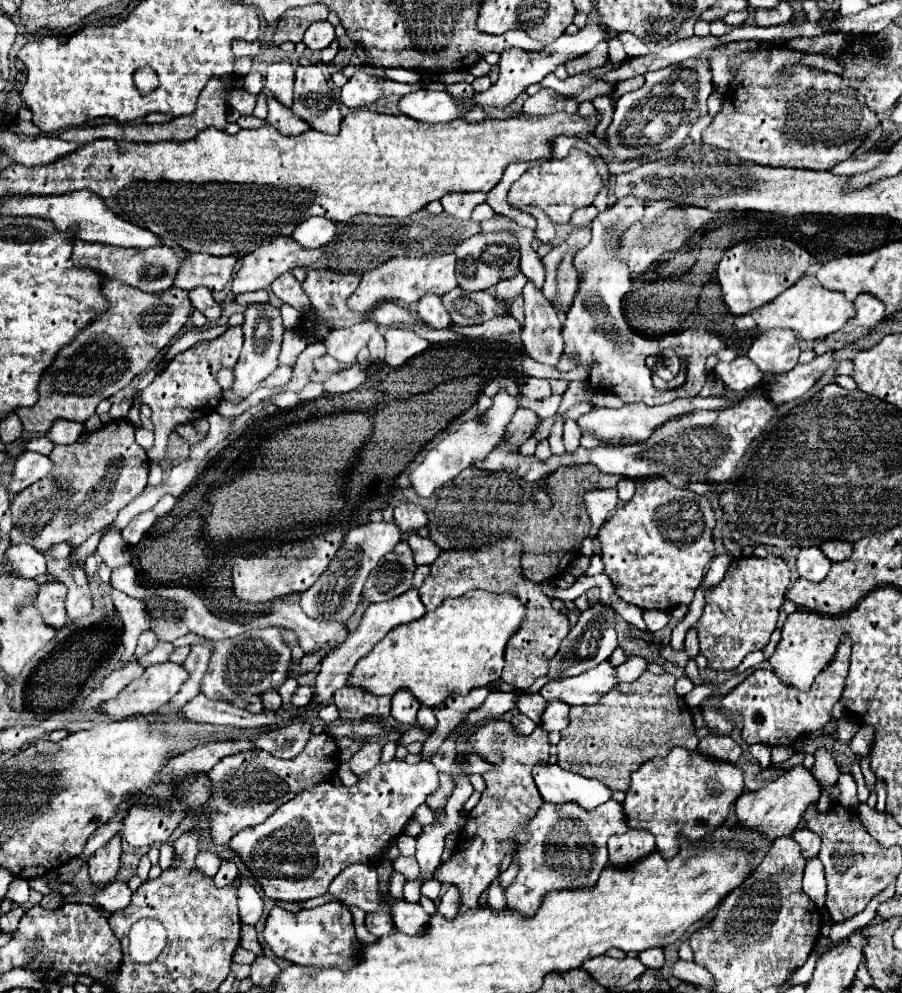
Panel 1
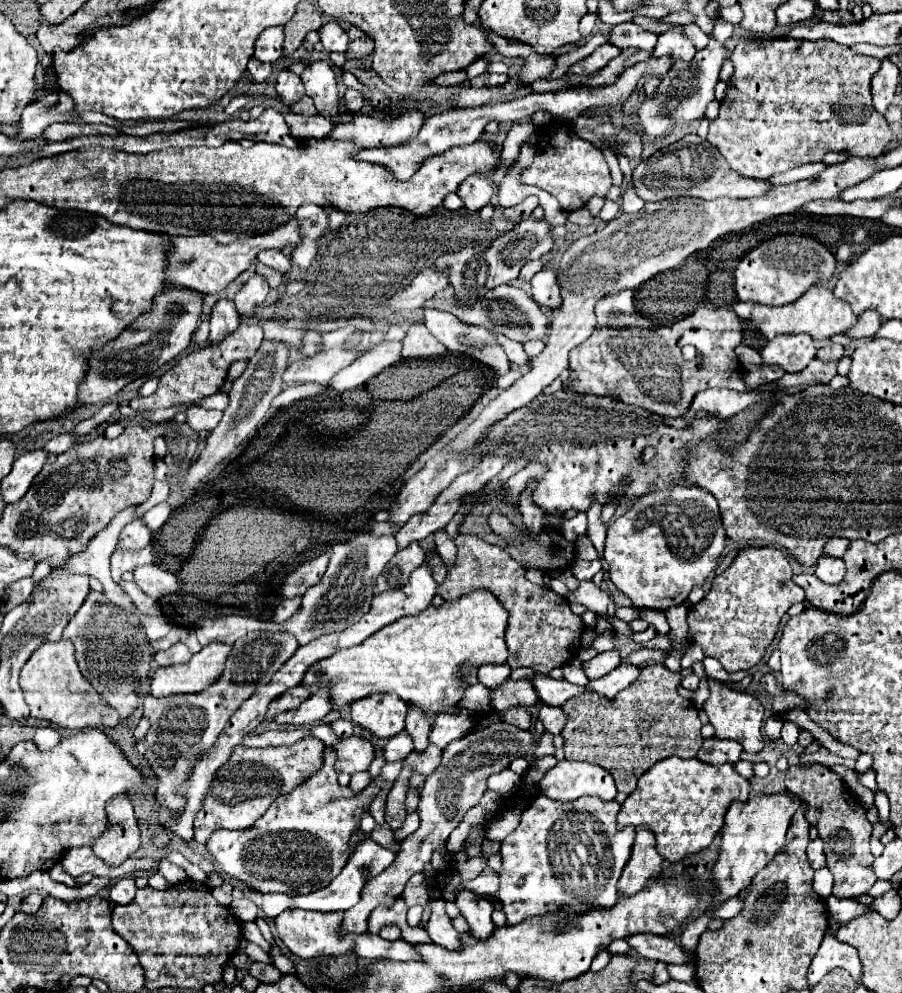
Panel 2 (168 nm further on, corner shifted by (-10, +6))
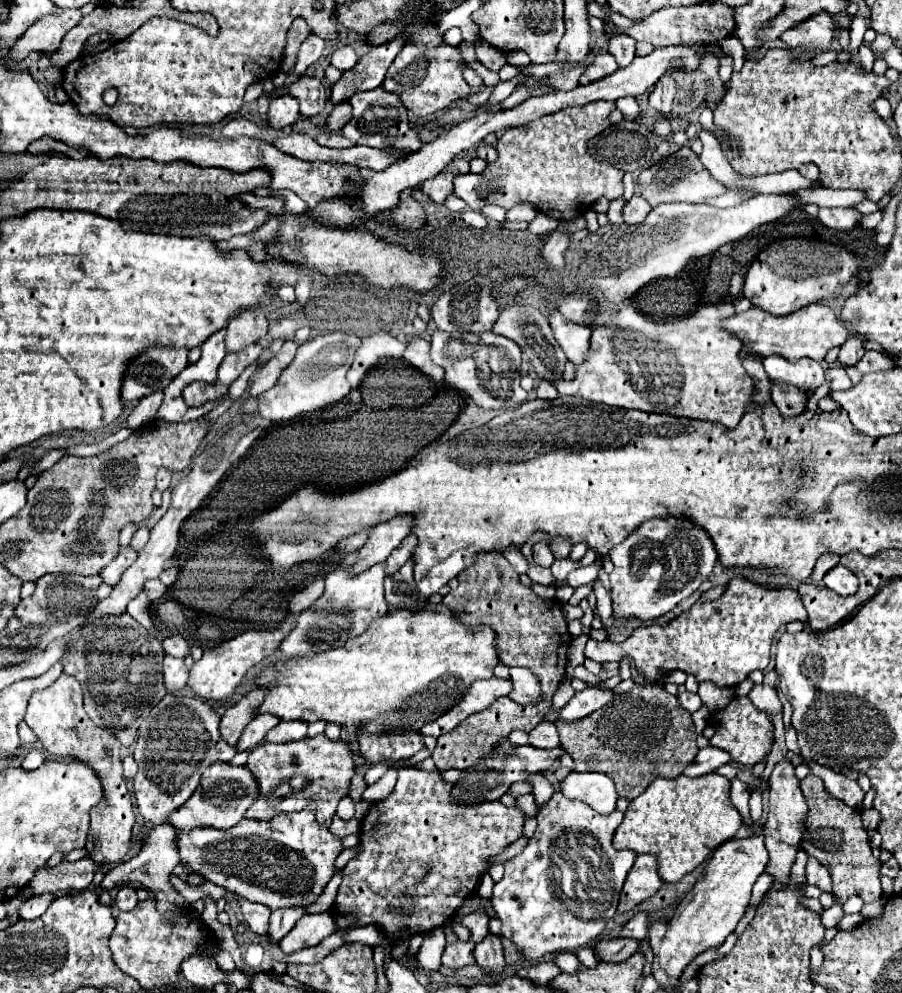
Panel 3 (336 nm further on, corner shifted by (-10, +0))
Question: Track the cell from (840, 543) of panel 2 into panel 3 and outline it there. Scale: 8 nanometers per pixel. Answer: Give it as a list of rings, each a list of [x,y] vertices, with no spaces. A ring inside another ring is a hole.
[[[824,553],[824,555],[820,555],[820,559],[816,561],[816,567],[814,567],[812,575],[810,575],[810,581],[812,583],[820,583],[822,577],[826,575],[826,571],[830,571],[832,567],[836,567],[838,563],[840,563],[840,555],[836,555],[836,553]]]

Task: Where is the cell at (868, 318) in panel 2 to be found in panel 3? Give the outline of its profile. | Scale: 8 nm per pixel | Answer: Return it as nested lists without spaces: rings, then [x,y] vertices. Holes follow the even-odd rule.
[[[850,335],[846,339],[846,343],[840,347],[840,355],[838,361],[846,367],[846,365],[854,365],[858,359],[862,359],[864,355],[864,341],[858,335]]]

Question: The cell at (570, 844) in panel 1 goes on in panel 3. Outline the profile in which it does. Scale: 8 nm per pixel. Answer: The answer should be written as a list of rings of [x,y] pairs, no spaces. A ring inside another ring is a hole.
[[[556,791],[550,799],[548,799],[548,803],[540,809],[540,813],[536,815],[536,821],[538,821],[538,827],[536,827],[536,831],[534,831],[534,835],[528,839],[528,843],[526,843],[526,847],[522,849],[522,853],[518,853],[516,857],[512,857],[512,859],[508,859],[506,863],[504,863],[504,877],[502,877],[502,881],[498,881],[496,885],[494,885],[494,895],[492,895],[492,907],[494,907],[494,911],[496,911],[496,917],[502,921],[502,935],[504,937],[508,937],[520,951],[522,951],[522,955],[526,957],[526,959],[540,959],[542,955],[546,955],[546,953],[552,953],[552,951],[574,951],[574,949],[578,949],[578,947],[584,947],[586,943],[590,943],[592,939],[596,939],[602,931],[604,931],[604,927],[606,927],[606,923],[614,917],[614,913],[616,913],[616,907],[618,907],[618,899],[620,899],[620,891],[622,891],[622,885],[624,885],[624,879],[626,879],[626,875],[628,875],[628,871],[632,869],[632,865],[634,865],[634,851],[632,849],[614,849],[614,845],[612,845],[612,837],[614,837],[614,831],[616,831],[616,827],[622,823],[622,813],[620,811],[612,811],[610,815],[600,815],[600,813],[596,813],[592,807],[588,807],[586,803],[582,803],[582,801],[570,801],[570,799],[566,799],[560,791]]]

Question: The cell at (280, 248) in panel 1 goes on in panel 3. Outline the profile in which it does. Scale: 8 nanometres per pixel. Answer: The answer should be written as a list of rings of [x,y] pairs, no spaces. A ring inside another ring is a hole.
[[[260,305],[248,307],[246,311],[240,311],[236,317],[228,323],[228,335],[226,335],[226,349],[240,351],[248,343],[254,343],[268,333],[268,319]]]

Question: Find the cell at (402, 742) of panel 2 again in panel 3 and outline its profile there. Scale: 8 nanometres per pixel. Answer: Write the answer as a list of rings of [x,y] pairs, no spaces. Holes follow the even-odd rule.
[[[382,759],[380,763],[370,765],[368,771],[366,771],[366,777],[364,777],[366,783],[368,783],[368,785],[376,783],[380,777],[384,777],[384,775],[388,773],[388,769],[392,769],[392,765],[394,765],[394,761],[390,761],[390,759]]]

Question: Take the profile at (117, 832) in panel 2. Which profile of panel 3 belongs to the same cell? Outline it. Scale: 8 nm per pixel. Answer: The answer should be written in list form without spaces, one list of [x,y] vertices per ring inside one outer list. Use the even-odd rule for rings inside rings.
[[[62,673],[60,679],[56,679],[50,687],[32,693],[24,721],[48,753],[58,757],[76,757],[92,763],[92,767],[100,775],[100,781],[104,783],[104,799],[92,809],[86,851],[100,863],[120,863],[132,847],[132,827],[136,823],[136,815],[122,775],[118,737],[110,729],[98,727],[86,715],[82,705],[82,685],[76,677],[66,673]]]

